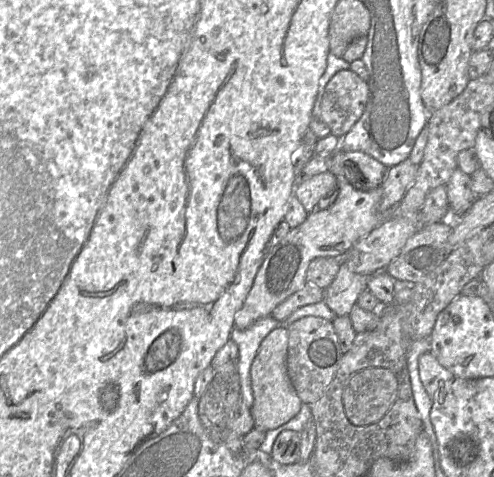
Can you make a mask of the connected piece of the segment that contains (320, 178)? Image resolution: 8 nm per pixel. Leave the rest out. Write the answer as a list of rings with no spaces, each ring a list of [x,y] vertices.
[[[329,170],[296,185],[293,195],[307,213],[321,210],[338,187],[336,176]]]

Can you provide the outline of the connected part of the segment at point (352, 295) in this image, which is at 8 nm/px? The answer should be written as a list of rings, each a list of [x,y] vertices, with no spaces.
[[[340,262],[340,269],[333,282],[324,290],[324,302],[336,316],[348,316],[359,295],[367,289],[370,276],[357,274]]]

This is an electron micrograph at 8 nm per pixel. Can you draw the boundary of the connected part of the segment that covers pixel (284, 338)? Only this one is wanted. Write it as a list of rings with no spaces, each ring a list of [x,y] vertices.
[[[275,328],[261,342],[251,365],[251,385],[254,396],[251,413],[254,419],[254,428],[265,432],[276,429],[291,420],[299,413],[303,403],[288,376],[287,354],[288,329]]]

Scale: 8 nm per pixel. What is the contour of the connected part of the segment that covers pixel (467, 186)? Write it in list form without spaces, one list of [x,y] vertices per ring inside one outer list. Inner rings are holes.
[[[457,167],[446,185],[450,213],[455,220],[465,214],[477,198],[471,185],[470,176]]]

